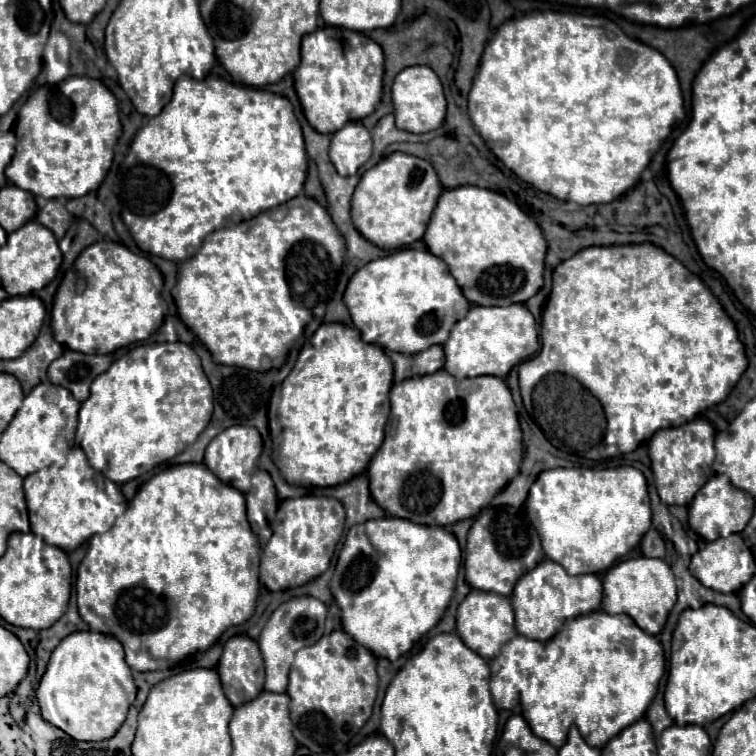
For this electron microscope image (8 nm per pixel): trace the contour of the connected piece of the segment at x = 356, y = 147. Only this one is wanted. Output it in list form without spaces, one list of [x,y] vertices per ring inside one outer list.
[[[349,122],[331,134],[329,158],[341,176],[353,176],[371,156],[371,134],[361,122]]]

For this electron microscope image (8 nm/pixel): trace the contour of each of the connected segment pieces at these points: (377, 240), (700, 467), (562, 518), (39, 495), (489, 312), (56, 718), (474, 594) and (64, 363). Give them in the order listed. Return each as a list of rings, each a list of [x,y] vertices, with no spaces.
[[[393,152],[361,176],[351,202],[351,220],[369,242],[395,250],[423,238],[441,192],[443,186],[427,160]]]
[[[695,418],[683,426],[655,432],[649,440],[649,458],[659,498],[665,504],[691,504],[695,492],[709,480],[715,458],[715,426],[705,418]]]
[[[633,466],[619,468],[555,468],[539,474],[525,508],[541,536],[543,552],[569,574],[603,572],[639,544],[651,526],[645,476]]]
[[[71,448],[63,466],[49,466],[25,478],[25,500],[31,532],[65,552],[75,550],[95,534],[107,532],[125,512],[127,502],[119,486],[93,470],[81,448]]]
[[[525,304],[511,306],[471,306],[467,316],[459,320],[449,340],[445,342],[445,370],[457,380],[473,378],[473,376],[499,376],[505,378],[509,370],[529,358],[539,348],[539,332],[533,314],[525,308]]]
[[[73,632],[53,650],[37,688],[37,702],[41,716],[73,740],[97,742],[117,734],[136,694],[131,668],[125,662],[123,646],[117,638],[97,632]]]
[[[471,590],[457,608],[457,634],[469,648],[473,648],[473,652],[483,656],[485,660],[495,658],[497,652],[501,652],[501,646],[507,644],[513,636],[517,636],[517,630],[513,624],[515,624],[513,608],[509,598],[495,592]]]
[[[65,350],[63,356],[53,360],[47,376],[53,384],[67,388],[75,396],[75,400],[83,402],[89,396],[91,382],[101,372],[105,372],[105,368],[109,368],[111,362],[113,356],[101,356],[101,354],[87,356],[75,350]]]

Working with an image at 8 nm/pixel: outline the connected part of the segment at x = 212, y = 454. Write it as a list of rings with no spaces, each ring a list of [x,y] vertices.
[[[231,426],[227,430],[223,430],[221,434],[217,434],[211,444],[205,450],[205,466],[225,484],[231,484],[233,488],[237,488],[239,492],[249,492],[251,488],[251,472],[257,466],[257,460],[261,456],[263,450],[263,442],[261,442],[261,434],[257,432],[257,428],[253,426]]]

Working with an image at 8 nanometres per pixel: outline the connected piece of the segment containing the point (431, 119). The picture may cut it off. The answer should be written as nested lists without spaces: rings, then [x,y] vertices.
[[[409,66],[409,68],[401,70],[395,76],[391,96],[393,96],[393,106],[395,106],[395,124],[401,130],[415,132],[415,134],[431,132],[431,130],[439,128],[445,120],[447,100],[443,94],[443,86],[441,86],[441,80],[437,78],[437,74],[429,66]]]

